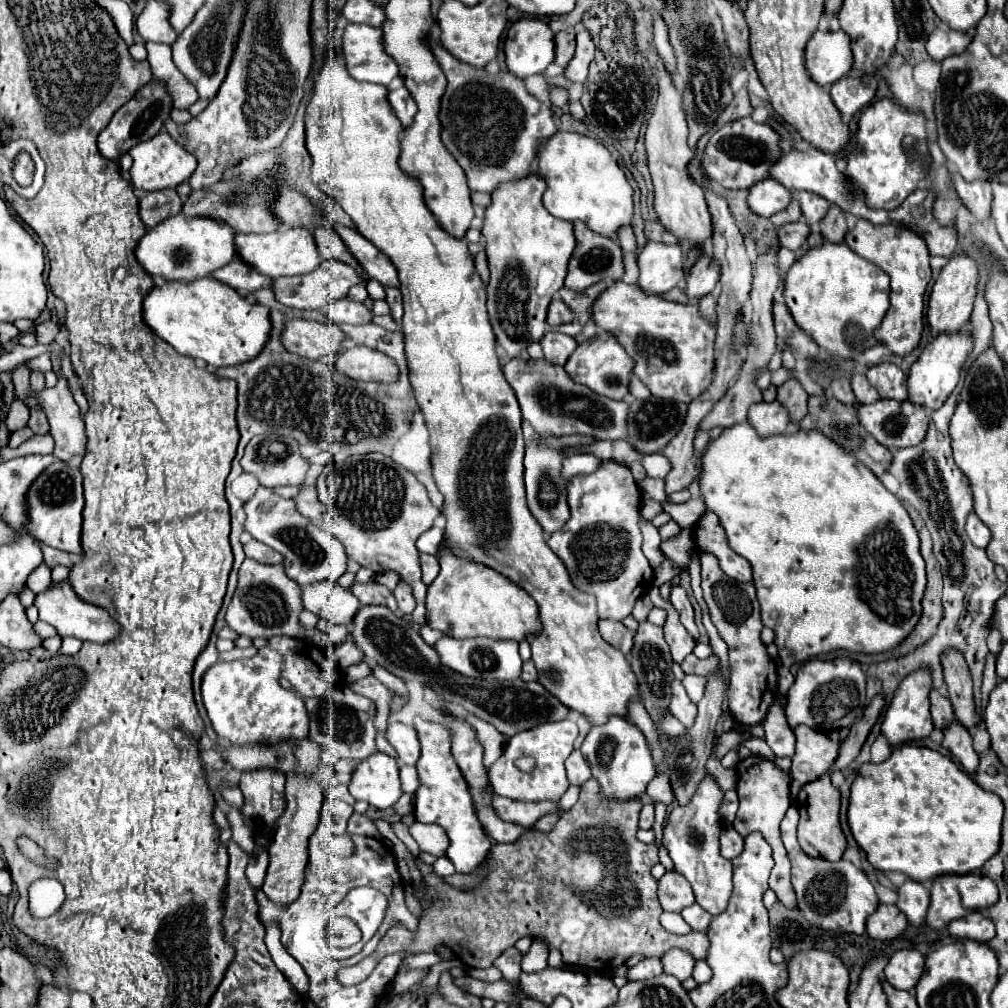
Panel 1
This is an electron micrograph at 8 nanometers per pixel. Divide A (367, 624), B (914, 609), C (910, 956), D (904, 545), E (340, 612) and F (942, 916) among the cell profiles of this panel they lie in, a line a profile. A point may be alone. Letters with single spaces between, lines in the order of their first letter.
A
B D
C
E
F

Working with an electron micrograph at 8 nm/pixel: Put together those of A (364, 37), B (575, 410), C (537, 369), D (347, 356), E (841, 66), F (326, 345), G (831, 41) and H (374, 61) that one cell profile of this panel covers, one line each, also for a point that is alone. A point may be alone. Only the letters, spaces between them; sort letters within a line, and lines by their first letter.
A H
B C
D
E G
F

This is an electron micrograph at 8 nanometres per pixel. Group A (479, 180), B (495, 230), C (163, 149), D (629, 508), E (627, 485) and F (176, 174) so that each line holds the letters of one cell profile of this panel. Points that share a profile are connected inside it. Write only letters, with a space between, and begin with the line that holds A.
A
B
C F
D E

